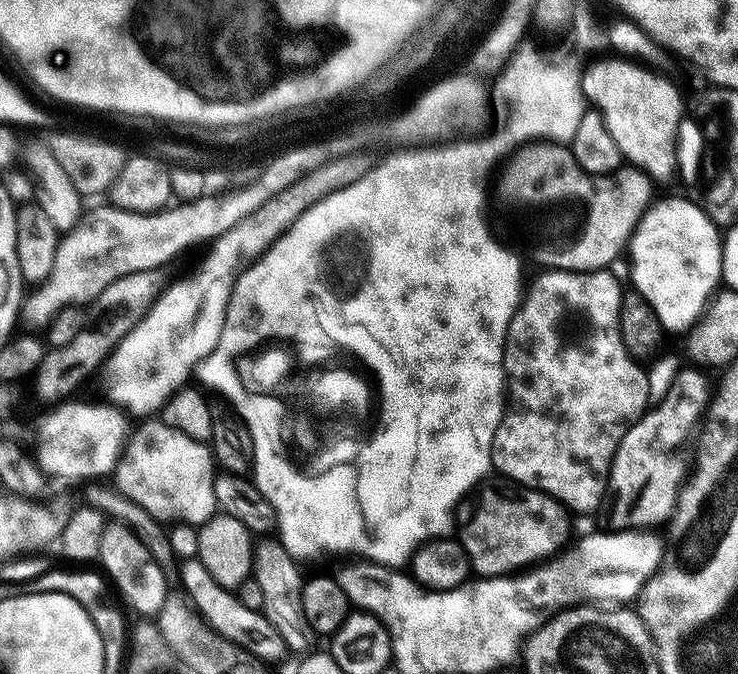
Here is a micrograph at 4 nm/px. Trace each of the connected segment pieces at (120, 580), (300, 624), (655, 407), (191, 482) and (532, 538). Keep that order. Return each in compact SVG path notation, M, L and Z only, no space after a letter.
M112 522L105 527L98 560L99 563L104 563L103 571L114 585L115 591L117 588L124 595L125 602L134 611L141 612L141 617L155 617L170 598L168 580L164 577L165 569L152 557L150 550L146 550L146 546L138 542L136 535L125 524Z
M273 542L264 548L264 552L257 551L254 556L254 578L258 586L262 586L262 602L264 616L282 634L282 642L289 653L302 652L308 654L313 651L314 633L310 622L306 622L306 614L302 614L302 586L305 577L300 576L296 566L297 561L288 555L283 544Z
M696 366L681 367L674 378L666 398L655 401L644 415L631 424L628 433L622 438L618 450L612 459L612 471L608 473L608 490L606 493L606 509L608 508L607 527L612 530L652 530L669 519L676 511L676 499L686 483L690 472L690 456L680 447L692 436L700 415L709 411L714 400L714 384L708 381L707 371Z
M158 418L141 424L144 425L138 436L131 439L126 453L115 468L114 487L161 522L166 520L165 517L180 516L176 518L185 524L204 525L218 512L211 447L205 441L182 434L182 430L174 430L174 426L166 426Z
M508 482L500 484L479 489L476 513L458 532L471 571L480 578L508 576L517 570L527 569L537 562L547 561L569 543L570 513L563 504L545 492L535 492L532 488L513 486Z

